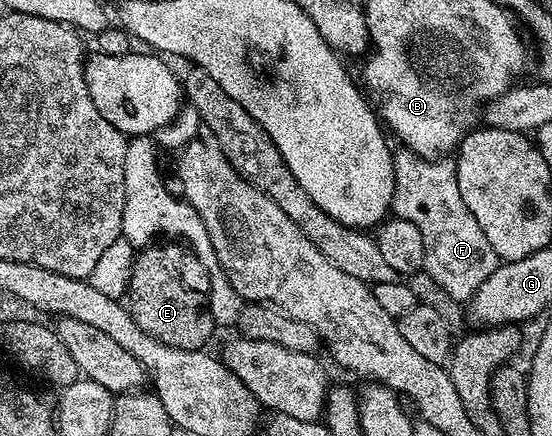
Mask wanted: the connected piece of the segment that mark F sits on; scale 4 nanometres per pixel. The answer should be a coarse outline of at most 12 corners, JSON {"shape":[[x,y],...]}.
{"shape":[[400,148],[391,213],[460,304],[497,268],[456,164]]}

